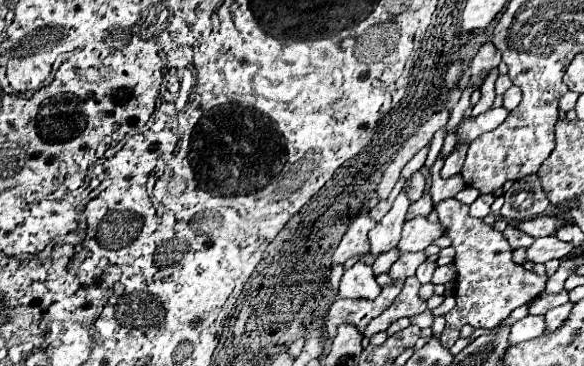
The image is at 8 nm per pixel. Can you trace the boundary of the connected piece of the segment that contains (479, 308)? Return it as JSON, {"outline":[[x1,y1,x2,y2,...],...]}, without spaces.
{"outline":[[444,199,436,205,438,221,448,229,446,235,452,241,456,251,454,265,456,265,456,307,446,313,446,327,440,335,440,343,450,349,460,335,462,325,472,327,496,327,502,319,506,319,516,307,532,301,546,289,548,277,538,277,534,271,526,271,522,265,512,261,512,247,504,239,502,233,486,225,482,219,466,215,468,205,460,203,458,199]]}

